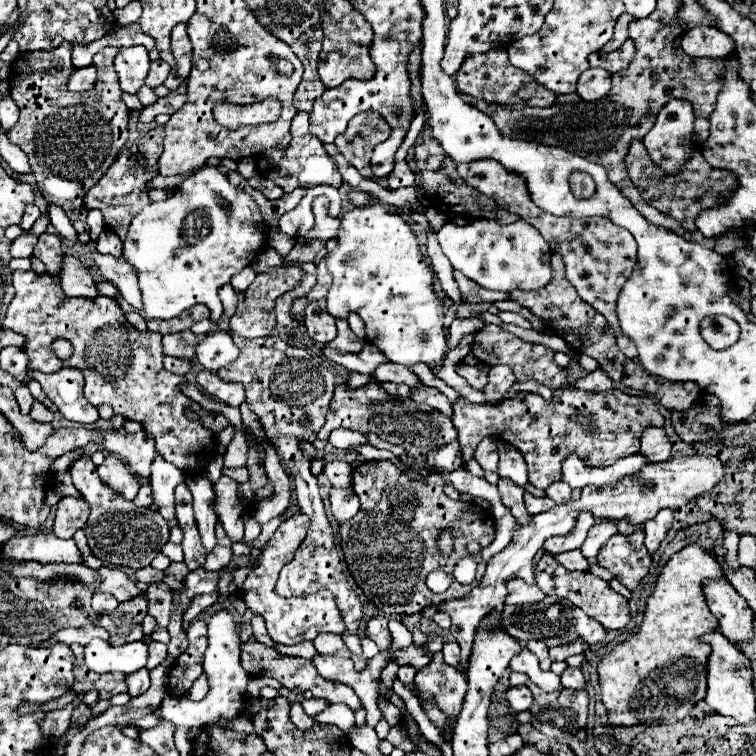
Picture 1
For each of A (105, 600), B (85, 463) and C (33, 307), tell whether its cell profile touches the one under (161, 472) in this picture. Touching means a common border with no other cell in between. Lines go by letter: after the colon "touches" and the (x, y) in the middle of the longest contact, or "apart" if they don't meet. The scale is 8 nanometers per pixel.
A: apart
B: touches (163, 517)
C: touches (172, 463)

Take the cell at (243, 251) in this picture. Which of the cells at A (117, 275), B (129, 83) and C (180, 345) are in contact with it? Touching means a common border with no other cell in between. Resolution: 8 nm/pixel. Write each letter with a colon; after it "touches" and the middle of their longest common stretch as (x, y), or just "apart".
A: touches (137, 280)
B: apart
C: touches (198, 345)

